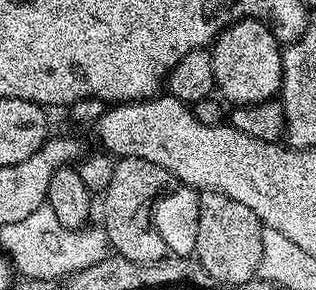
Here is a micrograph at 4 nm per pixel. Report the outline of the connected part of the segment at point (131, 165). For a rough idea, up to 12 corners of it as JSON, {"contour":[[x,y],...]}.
{"contour":[[117,161],[102,228],[138,264],[169,253],[153,222],[168,170]]}

